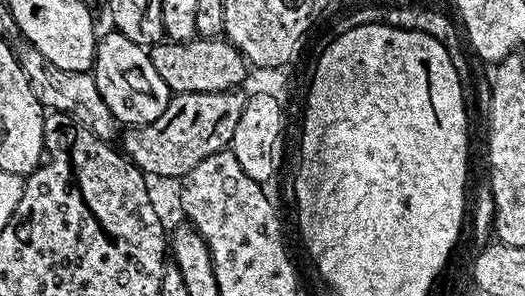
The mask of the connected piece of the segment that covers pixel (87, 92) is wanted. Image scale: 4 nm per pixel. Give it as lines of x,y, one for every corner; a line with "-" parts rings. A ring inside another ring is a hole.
29,43
16,47
17,62
23,68
24,75
31,87
31,92
39,100
42,109
54,113
71,113
81,126
89,128
95,137
103,142
114,141
119,134
119,124
103,96
100,96
97,81
92,73
67,72
66,69
55,67
47,56

